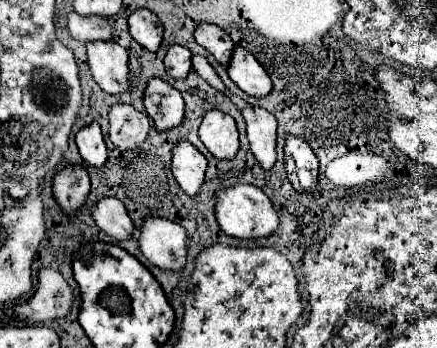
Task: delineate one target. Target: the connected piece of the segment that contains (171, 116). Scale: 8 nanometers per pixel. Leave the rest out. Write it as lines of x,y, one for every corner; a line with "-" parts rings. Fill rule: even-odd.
162,79
148,81
144,91
144,107
158,131
176,129
184,119
182,95
-
158,113
162,113
162,117
158,117

